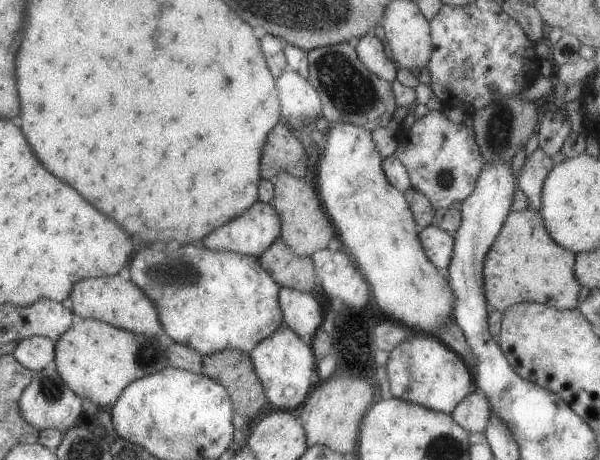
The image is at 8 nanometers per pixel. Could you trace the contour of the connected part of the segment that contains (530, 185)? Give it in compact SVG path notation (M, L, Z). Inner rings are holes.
M540 148L525 157L525 164L517 175L517 187L525 193L530 208L538 211L541 208L543 185L554 164L553 158Z

